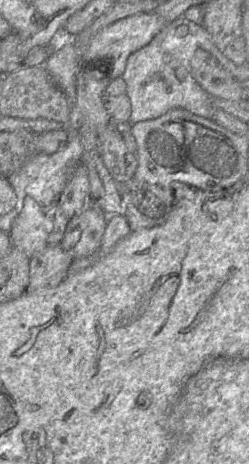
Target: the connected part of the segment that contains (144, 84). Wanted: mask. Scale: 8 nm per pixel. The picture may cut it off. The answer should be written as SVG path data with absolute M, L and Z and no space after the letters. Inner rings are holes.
M183 16L168 23L148 45L128 57L122 79L126 83L126 94L131 101L128 121L131 125L156 119L174 108L182 108L203 118L213 119L216 108L212 97L191 74L191 59L198 48L207 51L214 58L225 57L202 25L195 24ZM180 66L187 70L183 80L178 79L175 73Z

